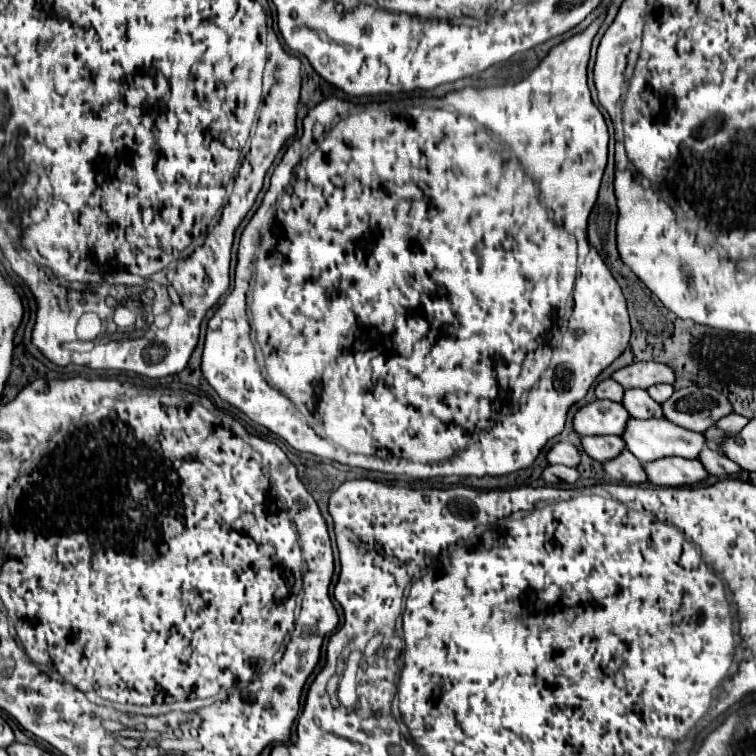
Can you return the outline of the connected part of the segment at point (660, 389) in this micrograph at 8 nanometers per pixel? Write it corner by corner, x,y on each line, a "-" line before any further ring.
654,384
654,386
650,386
646,392
650,394
652,400
656,400
658,404
662,404
662,402
666,402
666,400
672,396
674,388
672,388
672,384

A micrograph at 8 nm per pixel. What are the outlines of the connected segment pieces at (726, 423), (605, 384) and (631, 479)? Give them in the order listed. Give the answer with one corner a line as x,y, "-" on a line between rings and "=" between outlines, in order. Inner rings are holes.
730,414
730,416
722,418
722,420
718,420
718,422
716,422
716,428
720,428
720,430
724,430
724,432
734,434
734,432
740,432
740,428
744,428
744,426
746,426
746,422
748,422
748,420
746,420
744,416
=
612,378
598,382
598,386
594,390
596,398
608,398
608,400
614,400
614,402
622,402
622,394
624,394
624,388
618,382
614,382
=
628,450
620,452
614,460
608,460
602,464
604,474
608,478
626,482
626,484
642,484
646,482
646,474
642,474
642,462
634,458

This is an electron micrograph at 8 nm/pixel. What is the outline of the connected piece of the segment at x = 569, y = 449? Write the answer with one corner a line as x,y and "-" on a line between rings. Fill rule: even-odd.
556,442
548,456
546,456
548,464
564,464
564,466
578,466
580,462
580,450
576,446
572,446
570,442

